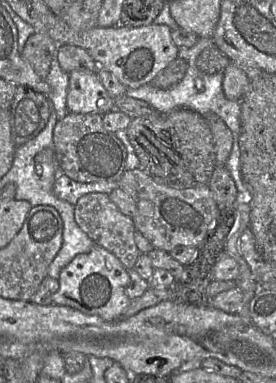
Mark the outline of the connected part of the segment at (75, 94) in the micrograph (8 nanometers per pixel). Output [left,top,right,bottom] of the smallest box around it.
[68,70,116,115]

